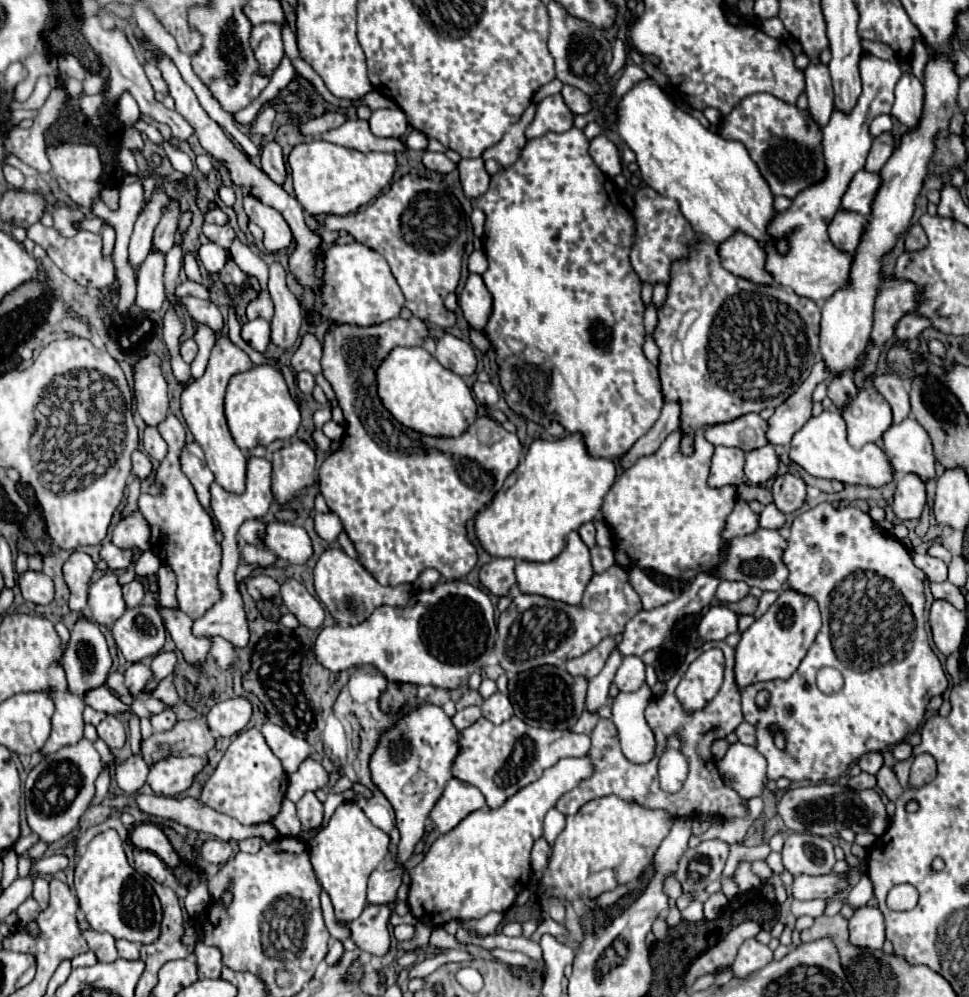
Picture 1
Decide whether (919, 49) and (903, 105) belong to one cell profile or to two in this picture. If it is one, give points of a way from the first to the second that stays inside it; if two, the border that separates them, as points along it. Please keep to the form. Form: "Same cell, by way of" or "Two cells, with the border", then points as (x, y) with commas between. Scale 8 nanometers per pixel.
Two cells, with the border (910, 60), (911, 73), (922, 81)

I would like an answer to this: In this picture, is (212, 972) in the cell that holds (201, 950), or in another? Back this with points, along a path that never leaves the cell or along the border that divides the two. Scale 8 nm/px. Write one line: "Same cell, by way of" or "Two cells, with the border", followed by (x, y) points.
Same cell, by way of (206, 963)

